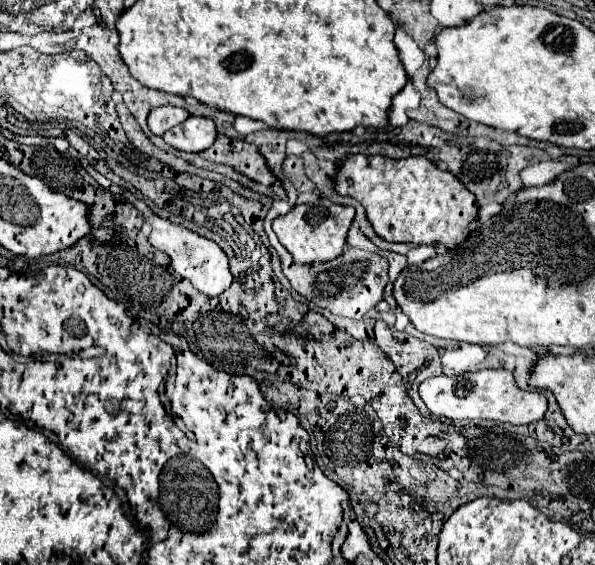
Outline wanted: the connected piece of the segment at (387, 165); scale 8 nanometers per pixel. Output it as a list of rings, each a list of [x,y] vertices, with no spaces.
[[[346,156],[334,180],[334,190],[342,196],[356,198],[380,238],[386,242],[410,244],[444,244],[448,250],[466,240],[468,224],[474,222],[478,206],[472,192],[446,170],[440,170],[424,156],[392,160],[386,156]]]

